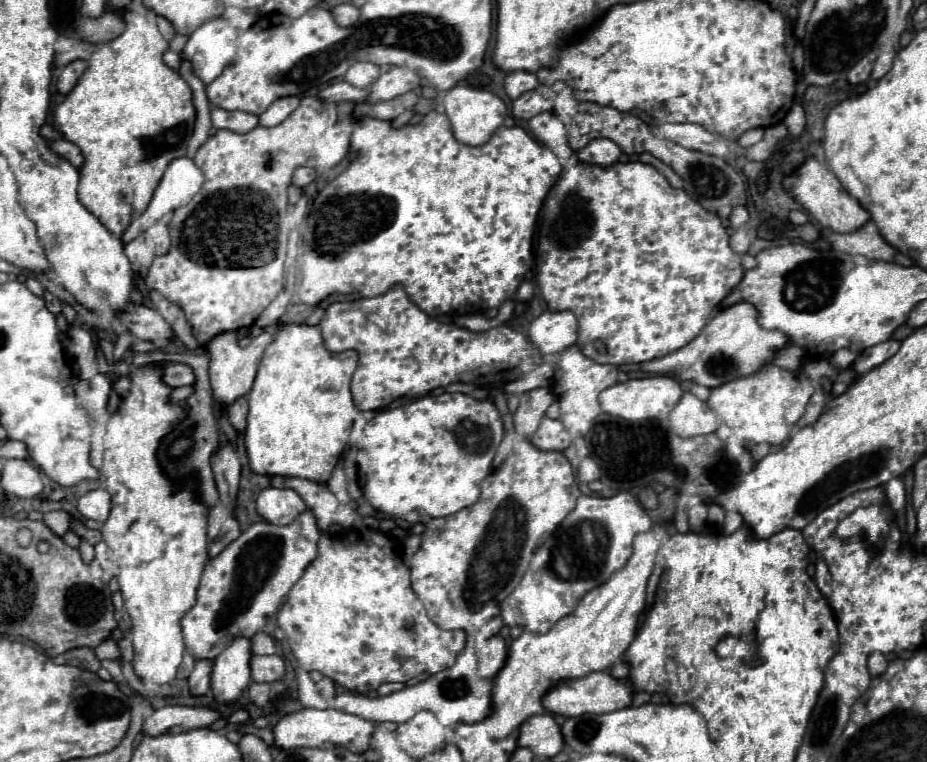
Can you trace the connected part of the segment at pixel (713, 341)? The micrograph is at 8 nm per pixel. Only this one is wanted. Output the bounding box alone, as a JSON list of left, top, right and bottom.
[642,302,790,388]

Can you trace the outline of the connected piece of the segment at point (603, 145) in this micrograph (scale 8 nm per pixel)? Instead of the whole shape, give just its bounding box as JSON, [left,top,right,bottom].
[578,138,620,166]

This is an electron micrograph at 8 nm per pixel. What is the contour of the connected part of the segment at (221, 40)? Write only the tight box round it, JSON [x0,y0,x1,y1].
[184,18,236,86]

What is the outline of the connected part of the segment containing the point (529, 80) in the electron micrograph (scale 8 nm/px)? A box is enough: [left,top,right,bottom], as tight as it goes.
[504,70,538,100]

